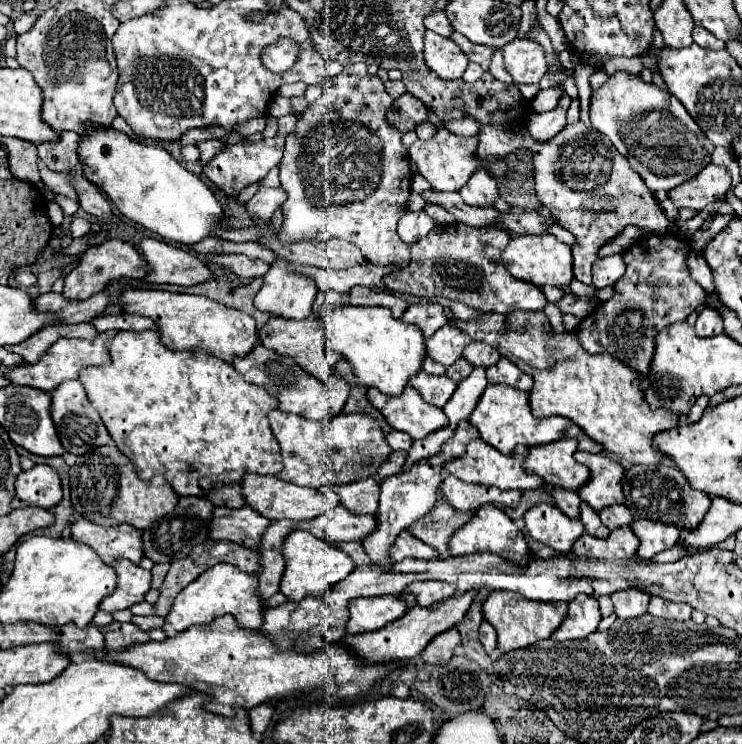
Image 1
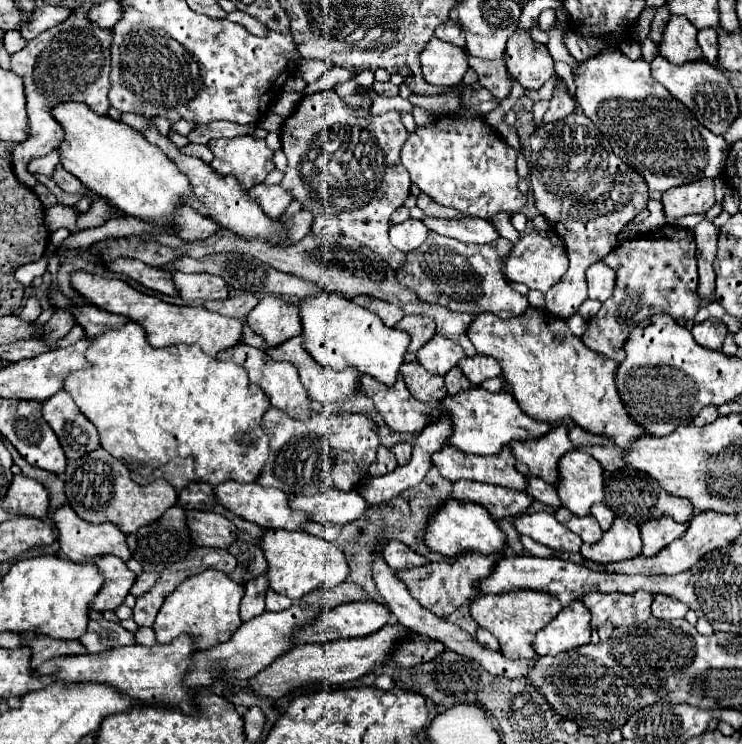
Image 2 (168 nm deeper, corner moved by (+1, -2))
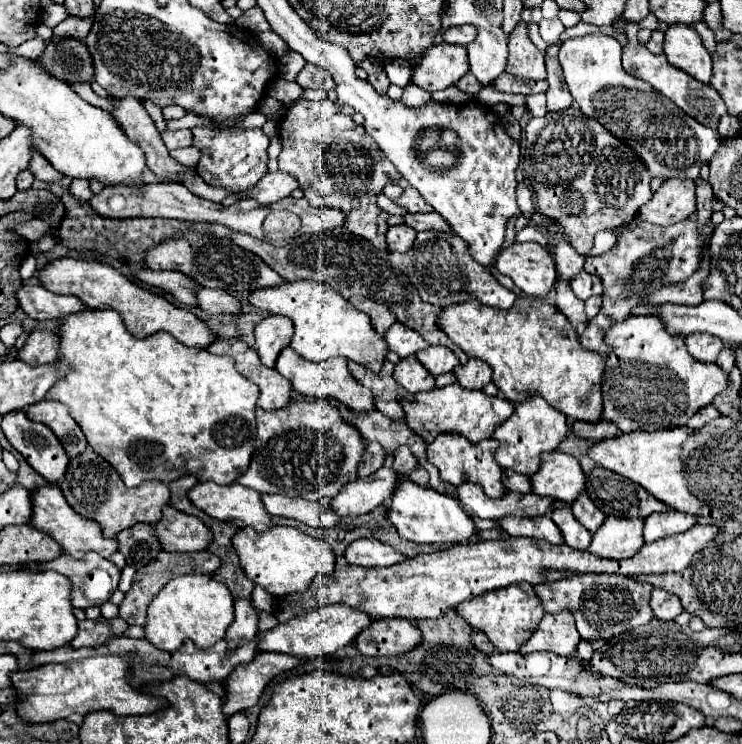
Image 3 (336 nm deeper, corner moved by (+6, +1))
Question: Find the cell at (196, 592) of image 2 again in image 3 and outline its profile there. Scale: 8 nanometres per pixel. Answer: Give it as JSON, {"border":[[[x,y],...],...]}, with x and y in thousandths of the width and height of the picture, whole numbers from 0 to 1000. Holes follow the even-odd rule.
{"border":[[[248,772],[232,777],[199,815],[197,860],[216,874],[235,876],[248,860],[259,860],[267,871],[283,871],[302,858],[315,831],[315,804],[299,782],[278,772]]]}

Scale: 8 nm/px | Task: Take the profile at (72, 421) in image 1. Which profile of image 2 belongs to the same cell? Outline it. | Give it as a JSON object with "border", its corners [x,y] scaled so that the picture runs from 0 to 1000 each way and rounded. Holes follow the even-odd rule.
{"border":[[[90,526],[74,528],[58,542],[58,563],[80,587],[90,617],[106,617],[133,601],[133,585],[125,569],[104,550]]]}

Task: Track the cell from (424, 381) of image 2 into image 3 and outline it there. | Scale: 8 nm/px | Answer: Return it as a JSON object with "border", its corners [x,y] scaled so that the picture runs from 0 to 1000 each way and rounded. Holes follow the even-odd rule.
{"border":[[[555,476],[550,481],[542,481],[531,495],[531,508],[536,516],[542,516],[553,530],[582,524],[588,516],[588,508],[580,505],[580,500],[563,487],[563,481]]]}

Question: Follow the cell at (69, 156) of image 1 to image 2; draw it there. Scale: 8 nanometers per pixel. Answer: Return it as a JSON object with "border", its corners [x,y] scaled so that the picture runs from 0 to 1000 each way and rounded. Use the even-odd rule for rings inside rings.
{"border":[[[69,203],[69,208],[61,208],[58,214],[42,216],[42,219],[39,219],[39,233],[44,233],[44,235],[55,233],[55,235],[69,238],[69,233],[71,233],[74,224],[77,224],[77,219],[80,219],[80,203]]]}

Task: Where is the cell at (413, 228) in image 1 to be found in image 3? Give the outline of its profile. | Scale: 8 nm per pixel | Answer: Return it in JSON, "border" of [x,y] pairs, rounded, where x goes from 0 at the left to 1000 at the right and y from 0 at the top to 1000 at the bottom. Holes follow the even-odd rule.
{"border":[[[550,301],[526,304],[523,315],[520,315],[520,325],[528,339],[547,339],[555,331],[558,320],[561,320],[561,312]]]}

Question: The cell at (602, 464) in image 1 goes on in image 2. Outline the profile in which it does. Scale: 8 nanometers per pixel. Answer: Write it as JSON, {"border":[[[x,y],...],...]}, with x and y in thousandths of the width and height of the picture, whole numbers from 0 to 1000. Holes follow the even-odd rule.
{"border":[[[767,606],[753,617],[753,647],[748,649],[756,681],[775,692],[794,692],[796,679],[813,676],[813,630],[786,606]]]}

